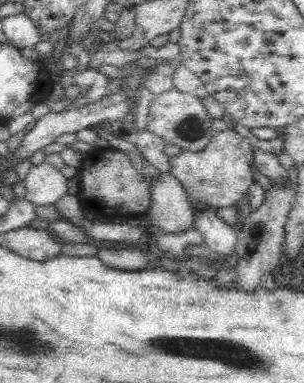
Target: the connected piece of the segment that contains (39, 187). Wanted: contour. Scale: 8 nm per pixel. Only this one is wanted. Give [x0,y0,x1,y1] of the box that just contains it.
[24,163,68,207]

